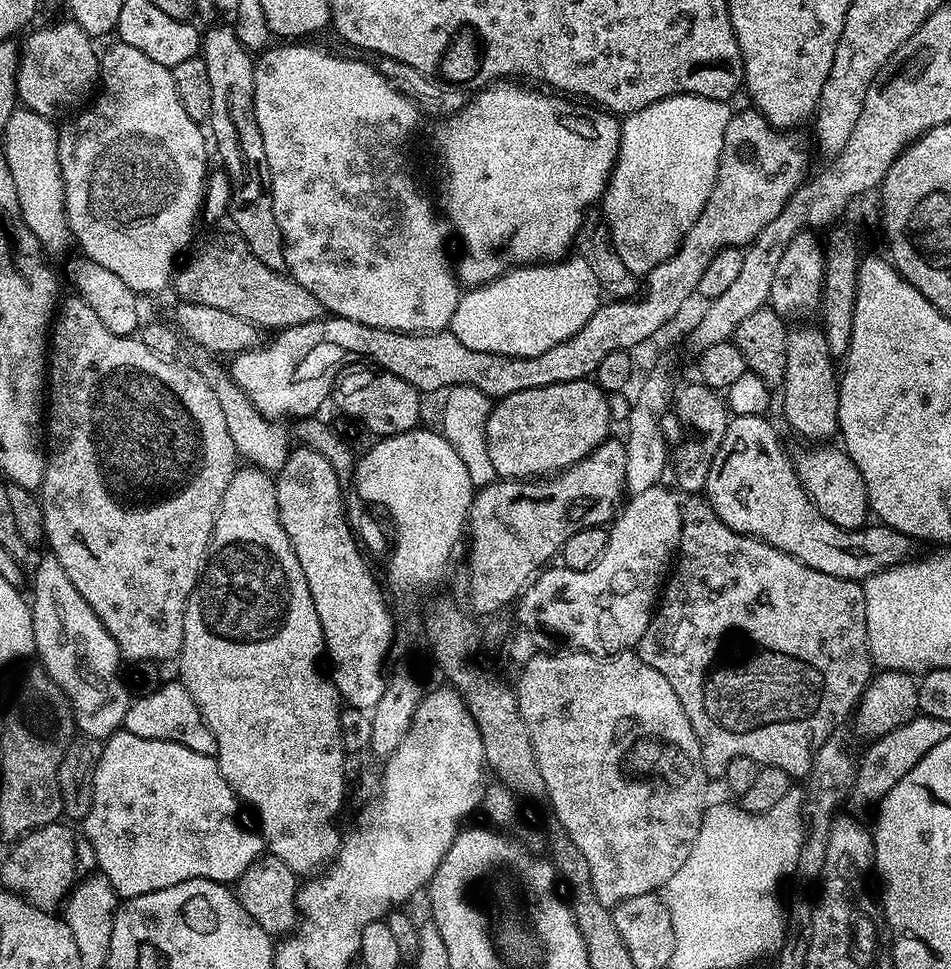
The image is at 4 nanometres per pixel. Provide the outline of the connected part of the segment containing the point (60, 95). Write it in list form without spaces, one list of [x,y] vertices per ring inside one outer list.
[[[67,23],[29,31],[28,41],[20,48],[20,65],[16,71],[19,103],[49,118],[75,113],[93,95],[100,78],[100,58],[95,51],[92,53],[93,37],[87,36],[82,26]]]

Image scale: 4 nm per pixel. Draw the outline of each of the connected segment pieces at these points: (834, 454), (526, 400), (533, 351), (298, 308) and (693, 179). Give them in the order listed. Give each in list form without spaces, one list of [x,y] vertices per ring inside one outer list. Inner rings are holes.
[[[804,446],[800,453],[795,453],[794,463],[800,484],[806,494],[814,502],[814,506],[834,526],[842,526],[859,530],[865,527],[870,516],[866,482],[862,482],[862,474],[858,466],[848,457],[843,447],[824,448],[828,446]]]
[[[591,379],[558,382],[499,397],[489,410],[488,421],[484,427],[486,450],[490,454],[490,462],[497,477],[510,480],[548,478],[588,456],[603,440],[609,439],[608,427],[612,424],[612,408],[607,399],[609,397],[604,389]]]
[[[577,256],[508,269],[503,275],[465,291],[452,315],[450,331],[475,352],[537,357],[572,337],[602,302],[595,272]]]
[[[228,230],[225,236],[212,236],[205,244],[198,244],[191,249],[192,257],[174,272],[174,288],[176,284],[181,301],[226,310],[226,314],[246,318],[246,322],[255,324],[261,330],[302,326],[325,315],[326,309],[320,305],[318,298],[314,298],[314,294],[310,294],[310,290],[306,290],[306,286],[284,272],[275,272],[270,270],[270,266],[258,262],[250,246],[246,246],[235,231]]]
[[[671,96],[623,117],[616,165],[602,197],[602,216],[608,226],[611,247],[632,273],[647,274],[654,265],[673,256],[686,230],[694,226],[716,181],[722,138],[730,115],[728,107],[725,101],[714,98]]]

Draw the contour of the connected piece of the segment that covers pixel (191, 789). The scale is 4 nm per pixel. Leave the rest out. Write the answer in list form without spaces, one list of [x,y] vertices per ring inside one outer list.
[[[117,730],[103,741],[98,758],[98,766],[92,775],[92,801],[90,812],[82,821],[84,836],[92,847],[92,856],[96,859],[99,875],[105,876],[114,886],[117,897],[127,898],[138,894],[150,894],[154,890],[166,890],[166,886],[178,886],[178,882],[190,882],[194,878],[206,878],[219,884],[231,885],[239,880],[240,875],[262,855],[266,845],[255,831],[240,825],[241,801],[236,792],[228,785],[226,778],[222,778],[222,770],[217,766],[215,759],[206,754],[198,754],[181,744],[155,740],[154,738],[138,738],[138,734],[130,734],[123,730]]]

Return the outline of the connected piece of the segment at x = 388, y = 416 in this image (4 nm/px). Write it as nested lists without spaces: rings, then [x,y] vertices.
[[[367,362],[359,364],[349,364],[343,372],[336,378],[334,385],[334,404],[341,408],[348,416],[360,420],[360,424],[368,432],[373,432],[373,437],[393,436],[394,434],[402,434],[409,432],[421,423],[420,420],[420,400],[422,394],[414,386],[410,386],[410,382],[402,382],[402,378],[398,378],[398,374],[390,374],[384,368],[375,367]]]

